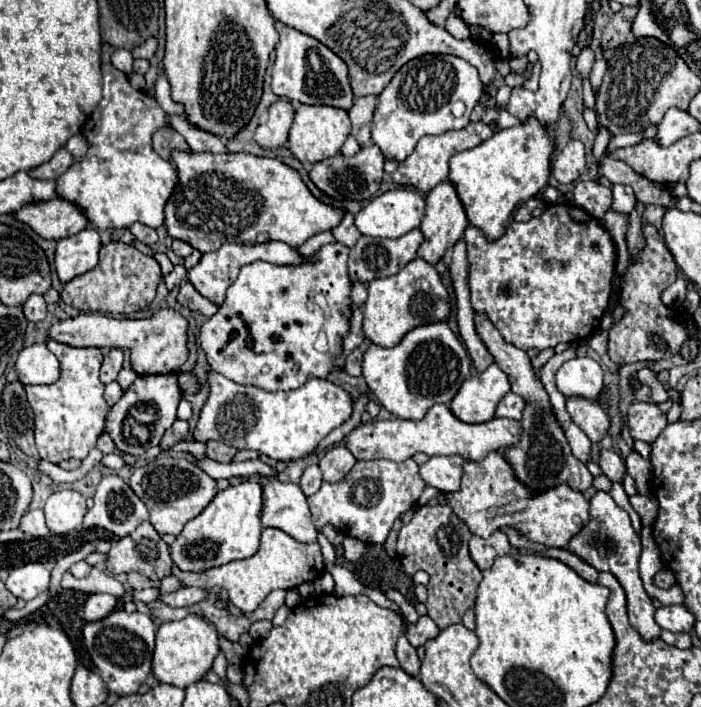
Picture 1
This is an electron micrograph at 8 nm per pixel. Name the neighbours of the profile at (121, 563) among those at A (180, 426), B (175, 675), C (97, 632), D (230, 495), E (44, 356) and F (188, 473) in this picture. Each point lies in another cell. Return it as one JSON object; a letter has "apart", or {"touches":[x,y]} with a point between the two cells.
{"A":"apart","B":"apart","C":"apart","D":{"touches":[170,555]},"E":"apart","F":{"touches":[154,527]}}

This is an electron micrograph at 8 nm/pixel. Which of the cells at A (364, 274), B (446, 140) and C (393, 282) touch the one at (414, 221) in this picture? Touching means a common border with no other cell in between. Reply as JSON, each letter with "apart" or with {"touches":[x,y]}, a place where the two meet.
{"A":{"touches":[388,237]},"B":{"touches":[415,189]},"C":"apart"}

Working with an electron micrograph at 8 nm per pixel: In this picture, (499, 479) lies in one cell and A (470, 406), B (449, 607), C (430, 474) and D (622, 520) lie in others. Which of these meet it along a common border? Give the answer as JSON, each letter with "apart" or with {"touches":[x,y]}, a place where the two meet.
{"A":"apart","B":{"touches":[458,517]},"C":{"touches":[460,479]},"D":{"touches":[584,525]}}

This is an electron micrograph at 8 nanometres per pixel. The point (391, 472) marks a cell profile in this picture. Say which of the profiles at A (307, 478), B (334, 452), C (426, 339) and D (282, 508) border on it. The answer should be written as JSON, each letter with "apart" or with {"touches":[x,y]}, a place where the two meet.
{"A":{"touches":[316,491]},"B":{"touches":[344,475]},"C":"apart","D":{"touches":[310,514]}}

